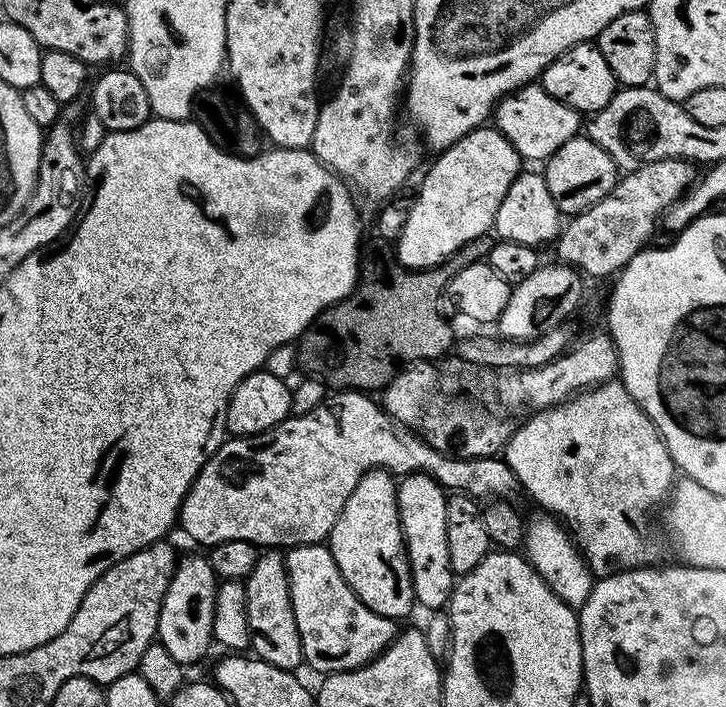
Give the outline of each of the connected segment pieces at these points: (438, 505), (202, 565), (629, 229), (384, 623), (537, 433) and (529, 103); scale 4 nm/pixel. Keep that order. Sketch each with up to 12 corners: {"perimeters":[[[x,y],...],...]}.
{"perimeters":[[[411,473],[396,485],[416,595],[452,599],[445,489]],[[207,555],[179,557],[158,618],[174,662],[213,647],[218,581]],[[697,165],[624,172],[571,217],[555,259],[615,277],[651,241],[656,219],[696,183]],[[327,543],[283,557],[307,667],[366,666],[398,635]],[[624,383],[513,431],[502,459],[593,577],[655,565],[678,469]],[[536,82],[505,96],[494,124],[525,161],[582,132],[581,113]]]}

